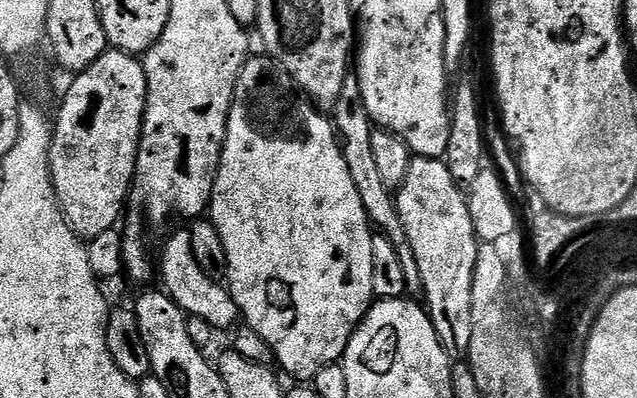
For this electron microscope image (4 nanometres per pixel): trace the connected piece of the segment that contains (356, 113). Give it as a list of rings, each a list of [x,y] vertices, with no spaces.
[[[356,76],[346,77],[343,92],[339,92],[339,100],[331,111],[332,121],[335,123],[337,140],[341,144],[343,160],[347,160],[347,172],[351,172],[351,180],[355,180],[355,192],[359,192],[359,200],[367,212],[370,223],[376,233],[387,236],[399,256],[403,267],[403,276],[407,280],[407,291],[410,295],[424,295],[423,280],[419,276],[419,260],[415,260],[415,252],[411,248],[411,240],[407,240],[407,228],[403,228],[403,220],[399,216],[399,208],[394,191],[383,184],[375,155],[371,148],[371,136],[375,129],[367,112],[367,104],[363,104],[363,92],[359,88]]]

